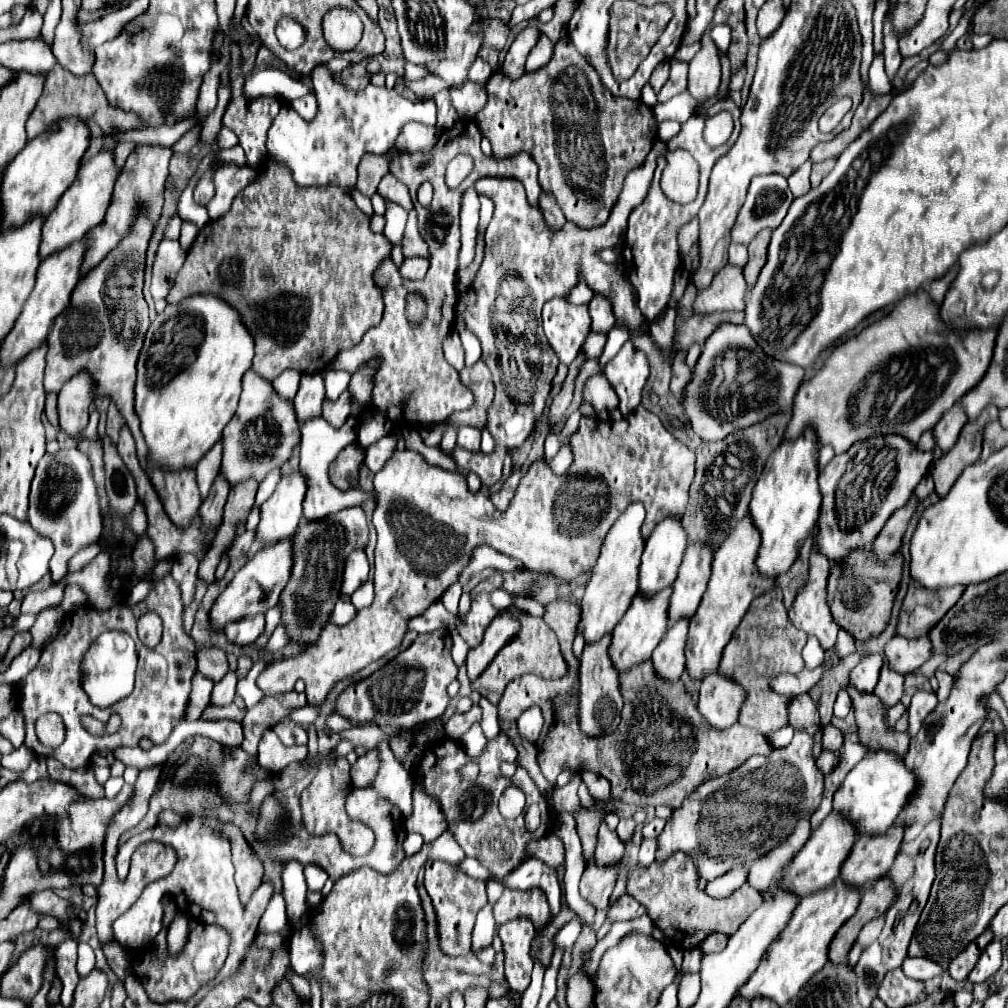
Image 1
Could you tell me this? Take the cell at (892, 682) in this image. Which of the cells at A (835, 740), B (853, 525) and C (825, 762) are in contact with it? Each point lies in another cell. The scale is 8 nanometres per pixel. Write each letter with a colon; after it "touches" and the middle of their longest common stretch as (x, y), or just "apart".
A: apart
B: apart
C: apart

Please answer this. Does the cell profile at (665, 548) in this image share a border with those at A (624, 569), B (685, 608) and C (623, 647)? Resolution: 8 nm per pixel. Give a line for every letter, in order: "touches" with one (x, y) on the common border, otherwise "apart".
A: touches (639, 564)
B: touches (680, 565)
C: touches (655, 592)

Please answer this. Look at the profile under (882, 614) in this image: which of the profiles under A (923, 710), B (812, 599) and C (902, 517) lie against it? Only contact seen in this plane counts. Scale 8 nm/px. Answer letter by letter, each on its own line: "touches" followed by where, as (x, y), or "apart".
A: apart
B: touches (826, 598)
C: touches (877, 558)

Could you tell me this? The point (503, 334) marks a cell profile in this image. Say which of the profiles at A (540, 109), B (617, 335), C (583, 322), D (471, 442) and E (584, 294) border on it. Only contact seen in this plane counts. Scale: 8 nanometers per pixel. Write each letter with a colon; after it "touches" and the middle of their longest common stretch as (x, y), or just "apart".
A: touches (618, 197)
B: touches (626, 325)
C: touches (543, 328)
D: touches (467, 449)
E: touches (577, 284)

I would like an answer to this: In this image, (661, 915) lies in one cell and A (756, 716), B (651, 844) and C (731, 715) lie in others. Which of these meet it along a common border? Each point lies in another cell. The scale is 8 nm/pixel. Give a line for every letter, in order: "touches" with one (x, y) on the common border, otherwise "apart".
A: apart
B: touches (646, 865)
C: apart

